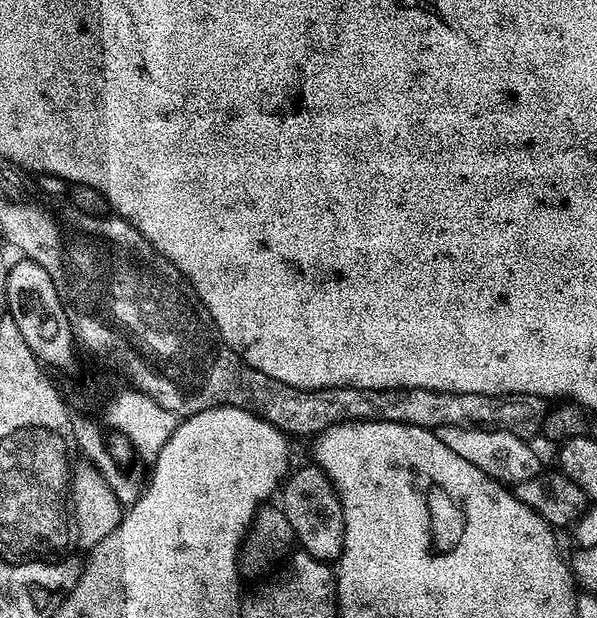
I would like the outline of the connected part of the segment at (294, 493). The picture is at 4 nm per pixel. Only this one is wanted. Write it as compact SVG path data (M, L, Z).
M308 462L305 468L295 472L296 469L282 485L282 507L286 514L286 522L290 522L295 543L316 560L339 561L344 549L344 515L336 488L324 470L316 467L315 463Z

